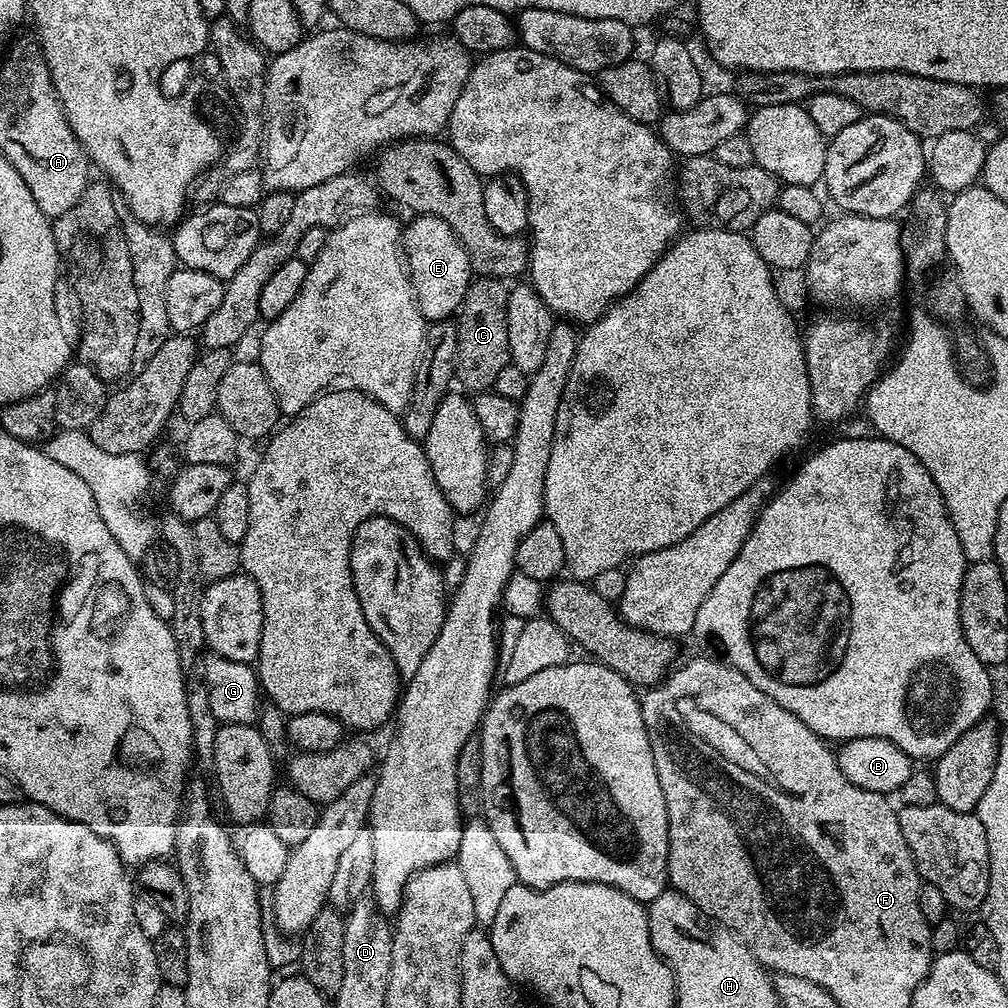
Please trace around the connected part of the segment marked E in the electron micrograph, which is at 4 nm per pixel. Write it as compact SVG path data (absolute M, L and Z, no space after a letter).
M416 214L411 219L402 228L402 252L406 257L408 274L412 277L418 310L428 322L455 317L474 279L470 258L454 230L450 230L442 218Z

